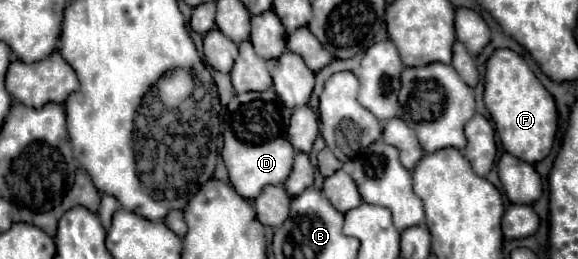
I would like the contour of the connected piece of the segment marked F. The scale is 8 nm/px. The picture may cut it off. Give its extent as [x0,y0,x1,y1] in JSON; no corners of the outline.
[485,50,557,164]

